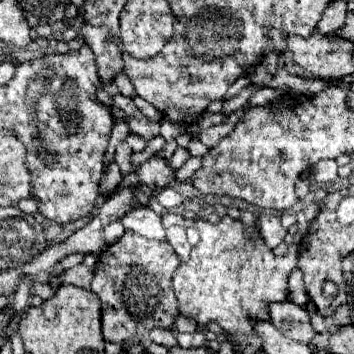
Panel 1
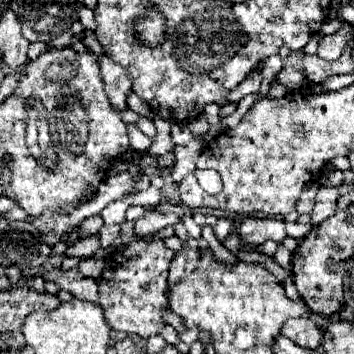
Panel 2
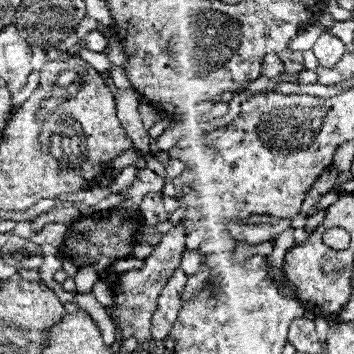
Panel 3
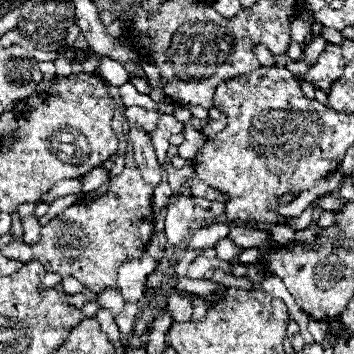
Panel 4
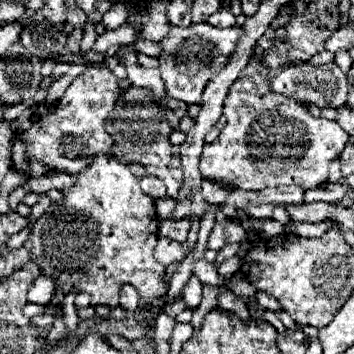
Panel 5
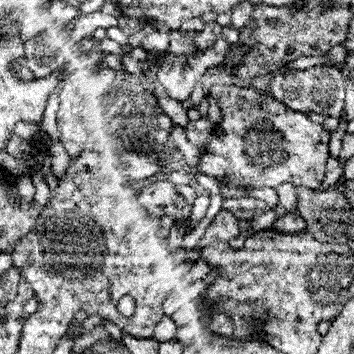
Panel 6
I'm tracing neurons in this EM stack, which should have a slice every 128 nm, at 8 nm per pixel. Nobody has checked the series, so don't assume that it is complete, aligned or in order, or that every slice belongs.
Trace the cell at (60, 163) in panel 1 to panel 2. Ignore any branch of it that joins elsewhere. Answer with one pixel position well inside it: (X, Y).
(60, 130)

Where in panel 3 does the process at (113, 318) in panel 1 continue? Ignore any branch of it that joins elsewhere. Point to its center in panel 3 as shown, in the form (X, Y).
(137, 295)

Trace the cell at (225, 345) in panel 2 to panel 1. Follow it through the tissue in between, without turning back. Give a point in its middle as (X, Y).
(228, 280)

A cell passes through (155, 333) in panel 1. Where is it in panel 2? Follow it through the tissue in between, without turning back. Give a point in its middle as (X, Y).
(154, 346)

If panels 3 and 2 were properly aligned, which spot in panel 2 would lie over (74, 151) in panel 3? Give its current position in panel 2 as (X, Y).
(73, 147)

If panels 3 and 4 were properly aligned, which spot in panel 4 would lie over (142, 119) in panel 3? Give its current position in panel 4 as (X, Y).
(141, 115)

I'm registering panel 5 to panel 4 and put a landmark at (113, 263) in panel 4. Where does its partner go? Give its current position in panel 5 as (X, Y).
(113, 263)

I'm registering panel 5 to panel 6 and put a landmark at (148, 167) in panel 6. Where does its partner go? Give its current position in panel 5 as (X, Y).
(150, 171)

